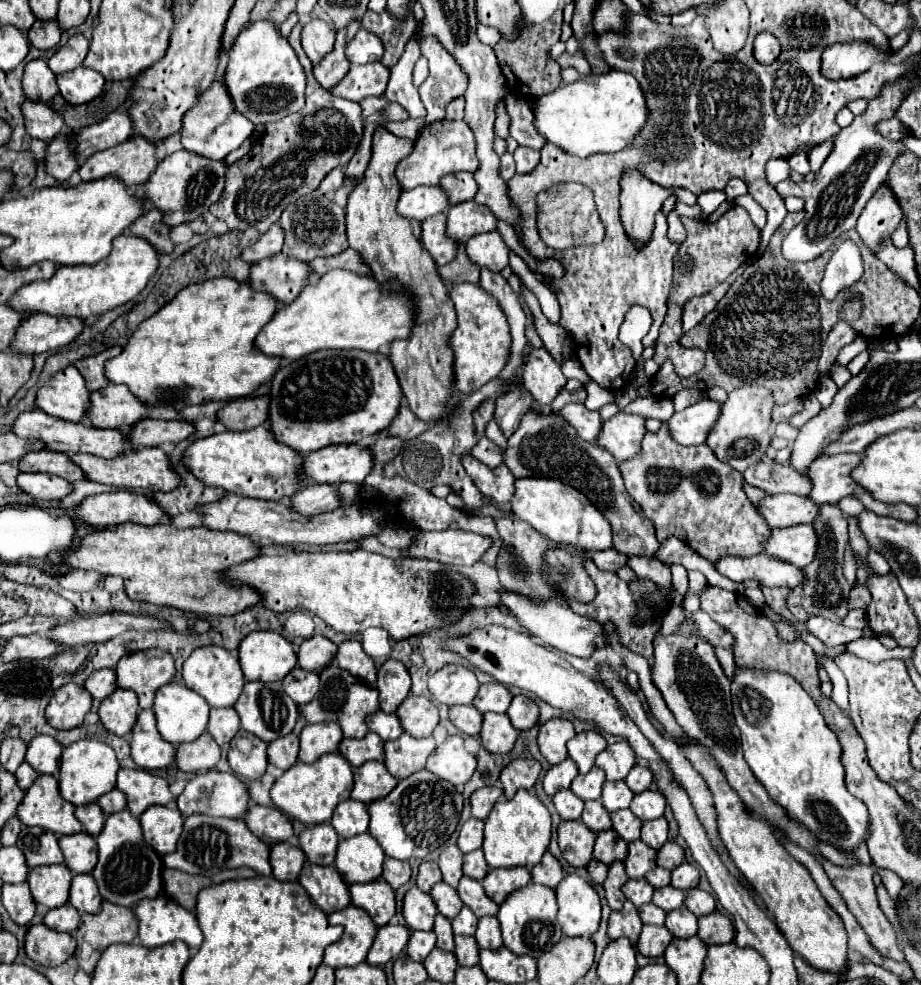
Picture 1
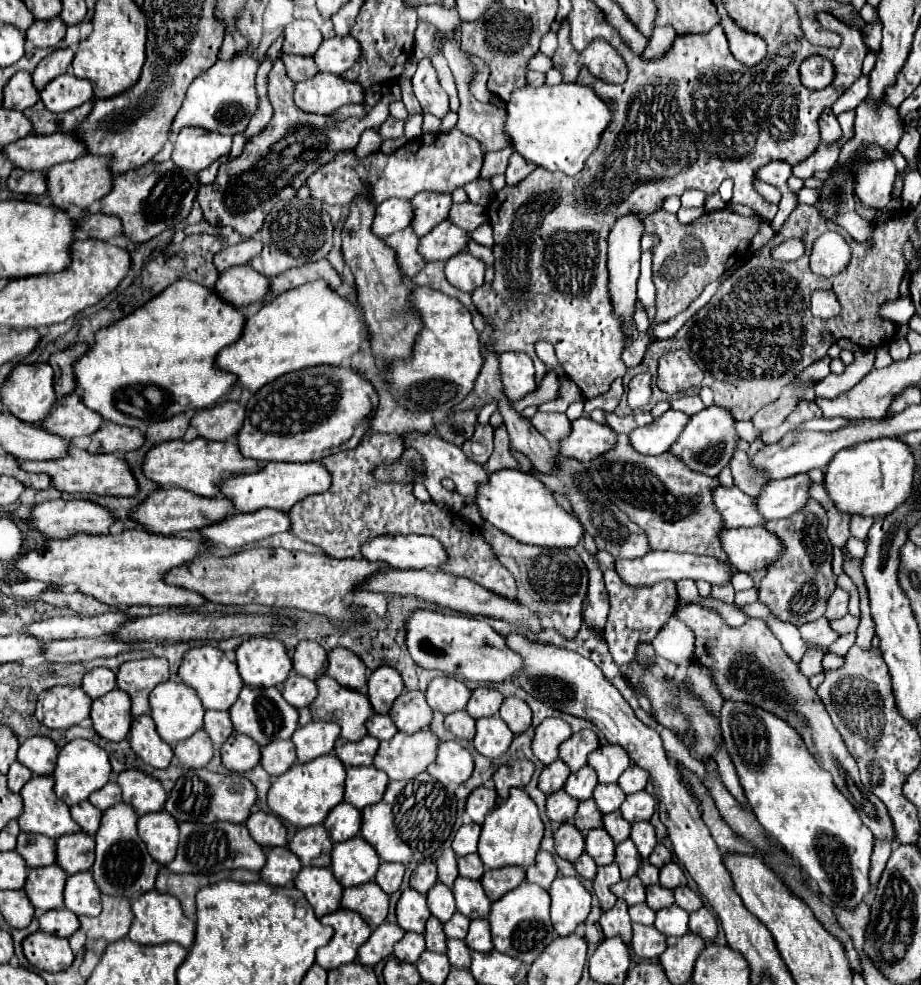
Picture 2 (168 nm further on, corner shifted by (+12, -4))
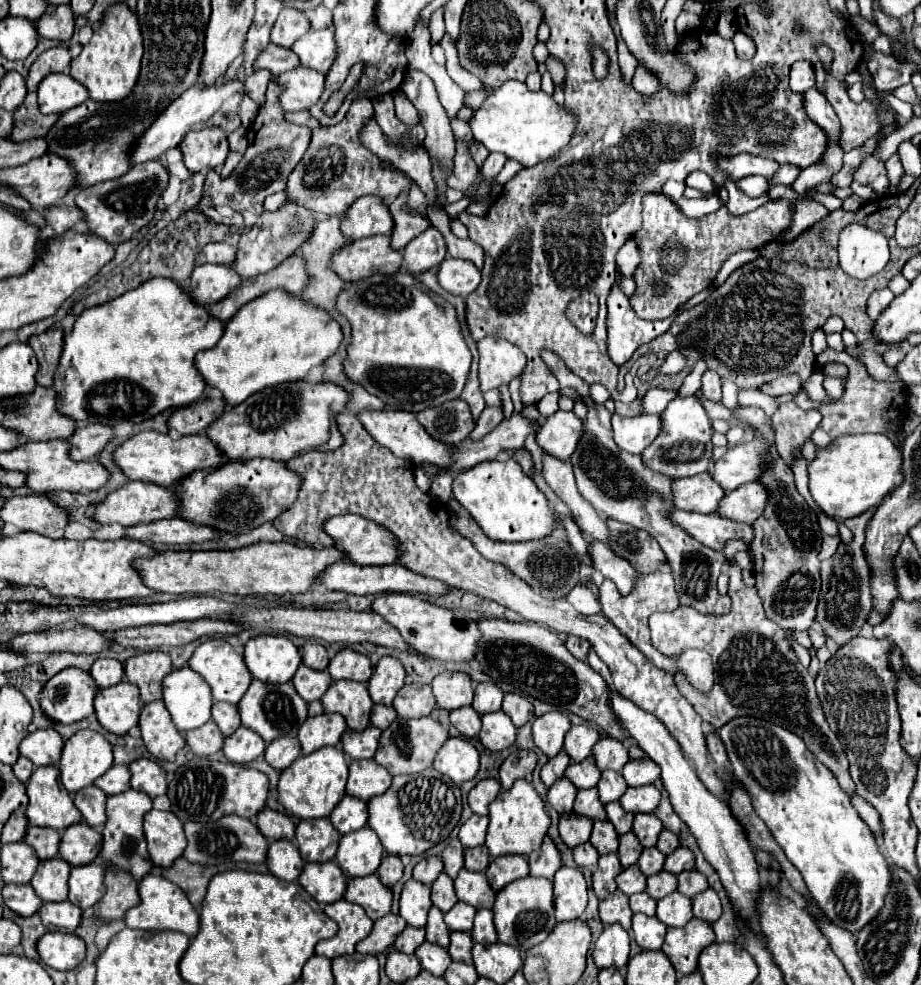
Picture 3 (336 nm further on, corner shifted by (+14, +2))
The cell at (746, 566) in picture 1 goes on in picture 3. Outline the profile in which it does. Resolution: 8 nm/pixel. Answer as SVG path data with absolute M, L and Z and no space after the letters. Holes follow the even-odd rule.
M590 543L588 553L594 561L594 567L608 579L612 579L620 591L620 595L628 595L630 589L634 589L634 583L638 581L638 577L642 573L638 573L638 569L628 563L626 559L622 559L620 555L616 555L610 547L606 547L604 543Z

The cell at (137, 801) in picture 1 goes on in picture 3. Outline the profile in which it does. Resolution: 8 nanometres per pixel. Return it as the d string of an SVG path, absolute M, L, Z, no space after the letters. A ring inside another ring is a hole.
M136 759L128 765L132 779L130 785L136 791L142 791L146 795L150 795L150 799L164 795L168 785L166 785L166 773L160 765L156 765L150 759Z

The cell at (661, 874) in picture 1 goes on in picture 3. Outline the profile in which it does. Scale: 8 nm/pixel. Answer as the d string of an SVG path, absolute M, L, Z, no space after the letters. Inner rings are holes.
M650 847L650 849L644 849L640 859L638 859L638 867L640 871L650 877L650 875L656 875L662 871L662 865L664 865L664 855L656 849L656 847Z

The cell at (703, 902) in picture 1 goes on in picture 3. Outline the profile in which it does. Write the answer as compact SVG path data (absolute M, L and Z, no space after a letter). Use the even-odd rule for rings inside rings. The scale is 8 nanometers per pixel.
M686 871L686 873L678 875L678 891L682 895L686 895L686 897L692 899L694 895L698 895L698 893L702 893L706 889L708 889L708 881L706 881L706 877L702 873L698 873L698 871Z

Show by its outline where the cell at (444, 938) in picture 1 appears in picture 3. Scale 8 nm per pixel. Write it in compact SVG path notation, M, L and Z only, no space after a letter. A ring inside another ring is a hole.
M432 907L428 913L428 925L426 925L426 941L436 943L440 947L448 947L450 943L450 931L444 923L444 913L438 907Z

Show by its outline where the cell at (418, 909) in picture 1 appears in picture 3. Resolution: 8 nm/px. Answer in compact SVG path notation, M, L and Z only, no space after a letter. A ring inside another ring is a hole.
M416 879L406 881L400 895L400 915L406 919L406 923L412 927L424 927L430 907L430 887Z

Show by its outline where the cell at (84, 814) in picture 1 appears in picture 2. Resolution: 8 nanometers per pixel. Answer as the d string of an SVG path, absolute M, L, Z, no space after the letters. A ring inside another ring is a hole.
M82 801L82 803L74 805L70 811L72 811L72 819L82 827L82 831L88 831L90 835L94 835L98 831L102 811L96 809L90 801Z

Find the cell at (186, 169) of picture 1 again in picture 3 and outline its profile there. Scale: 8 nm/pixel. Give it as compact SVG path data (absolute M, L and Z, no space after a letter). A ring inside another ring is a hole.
M156 159L146 161L134 165L132 171L118 179L96 183L94 187L82 187L76 195L76 205L86 213L86 223L92 229L92 233L118 245L130 241L132 235L136 235L142 227L146 227L154 219L154 213L158 211L156 203L166 191L168 179L170 173L160 161Z

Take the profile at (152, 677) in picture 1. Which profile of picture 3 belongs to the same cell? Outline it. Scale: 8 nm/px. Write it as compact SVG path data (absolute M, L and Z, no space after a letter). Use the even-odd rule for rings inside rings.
M164 651L142 653L130 657L124 663L126 679L140 689L140 701L144 705L162 699L162 679L170 671L172 671L172 661Z

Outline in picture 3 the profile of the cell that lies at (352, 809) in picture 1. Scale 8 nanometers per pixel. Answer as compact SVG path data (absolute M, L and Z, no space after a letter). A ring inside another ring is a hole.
M346 795L330 813L330 821L334 823L334 827L338 829L340 835L358 831L366 825L368 821L368 807L362 799L350 797Z

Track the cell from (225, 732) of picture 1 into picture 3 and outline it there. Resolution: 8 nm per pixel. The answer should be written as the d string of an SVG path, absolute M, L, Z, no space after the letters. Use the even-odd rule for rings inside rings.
M214 703L212 705L212 721L220 727L222 735L232 735L240 727L240 715L236 705L230 703Z

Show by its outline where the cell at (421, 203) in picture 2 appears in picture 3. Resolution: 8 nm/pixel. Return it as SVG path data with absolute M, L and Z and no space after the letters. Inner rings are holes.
M404 193L398 195L392 203L390 203L390 213L394 217L394 231L392 231L392 245L394 249L404 249L414 237L418 237L422 231L426 231L430 227L430 219L420 215L418 211L410 211L410 207L406 205Z

